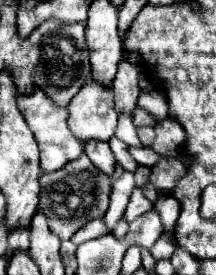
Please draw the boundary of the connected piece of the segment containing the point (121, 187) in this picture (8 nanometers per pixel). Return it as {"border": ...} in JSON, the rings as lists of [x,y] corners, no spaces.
{"border":[[[122,172],[120,178],[114,182],[114,188],[112,188],[112,198],[110,198],[110,208],[104,216],[104,222],[106,226],[112,230],[114,224],[120,220],[120,216],[124,214],[124,208],[130,200],[130,194],[132,190],[136,188],[136,182],[134,182],[134,174],[132,172]]]}

